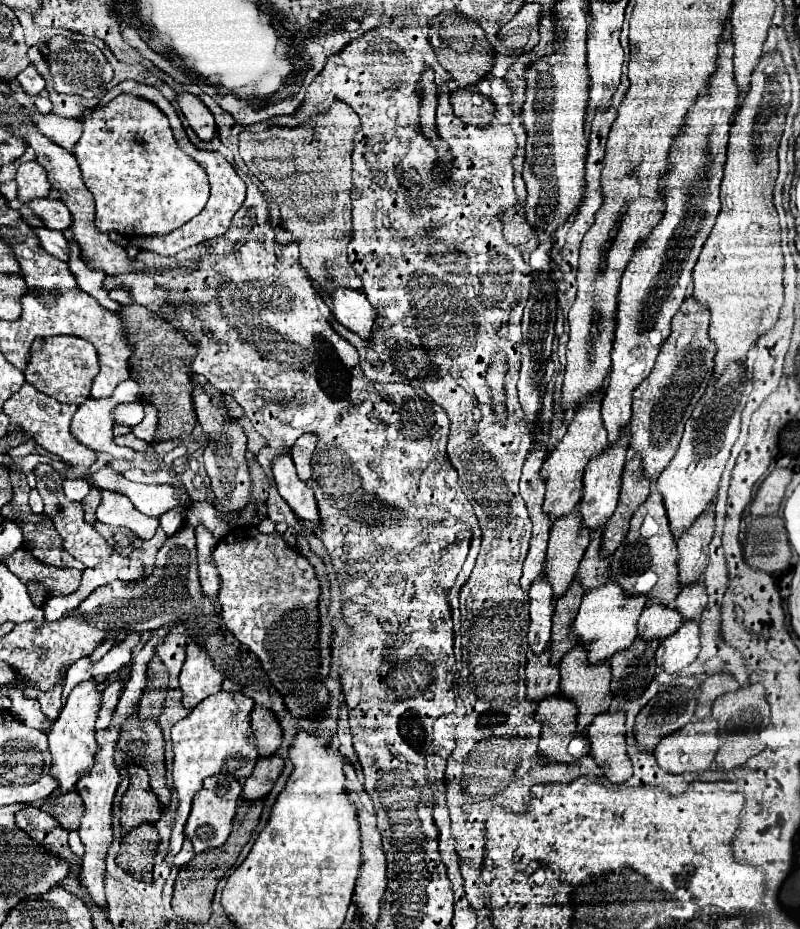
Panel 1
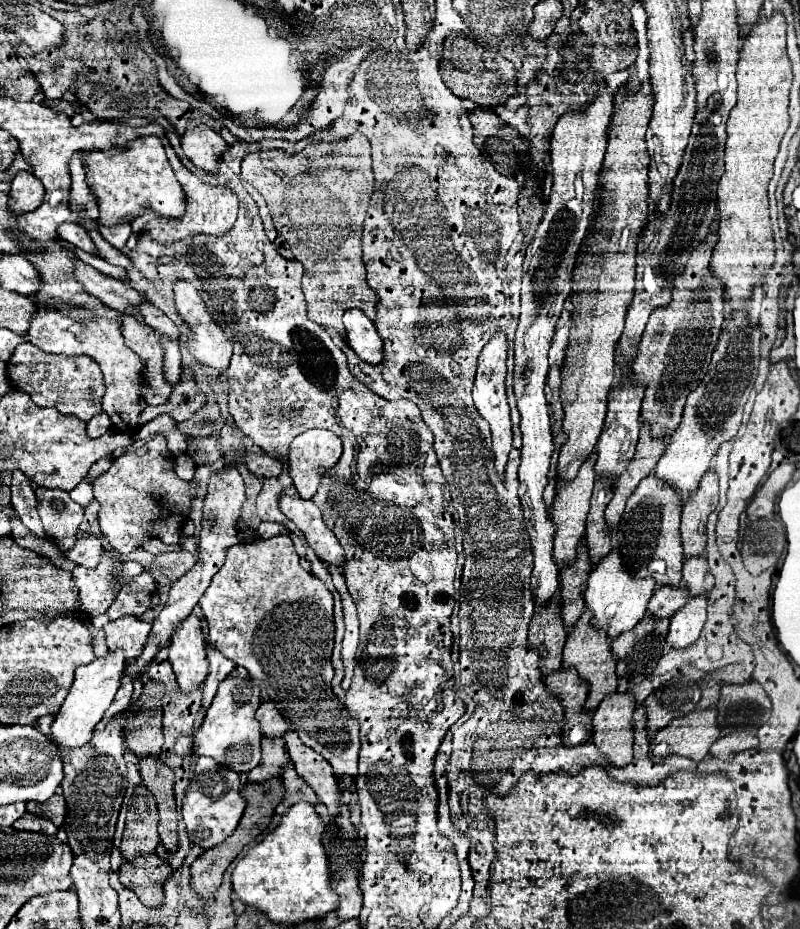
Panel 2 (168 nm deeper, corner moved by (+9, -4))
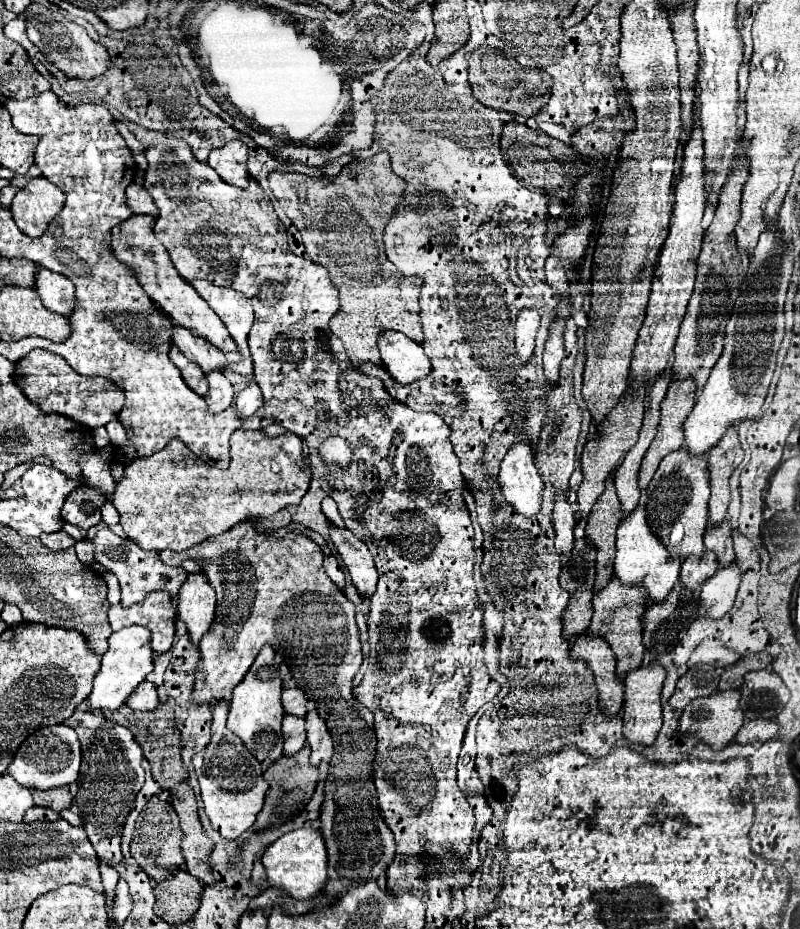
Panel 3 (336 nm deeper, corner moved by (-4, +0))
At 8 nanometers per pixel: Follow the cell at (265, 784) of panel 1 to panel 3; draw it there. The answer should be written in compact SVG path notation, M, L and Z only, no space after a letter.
M290 714L284 716L282 720L282 734L284 734L284 752L282 756L290 758L296 754L304 742L306 742L306 728L304 728L304 718L294 718Z

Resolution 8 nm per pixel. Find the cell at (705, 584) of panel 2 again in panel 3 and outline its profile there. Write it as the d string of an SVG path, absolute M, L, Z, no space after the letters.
M724 520L722 526L708 526L708 530L704 534L704 546L706 546L706 550L710 550L710 552L716 554L720 568L730 566L734 562L730 522Z

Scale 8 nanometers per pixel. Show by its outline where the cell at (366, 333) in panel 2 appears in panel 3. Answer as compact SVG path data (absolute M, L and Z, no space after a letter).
M384 330L378 336L378 350L388 374L400 382L410 384L426 374L430 374L430 360L424 350L396 330Z

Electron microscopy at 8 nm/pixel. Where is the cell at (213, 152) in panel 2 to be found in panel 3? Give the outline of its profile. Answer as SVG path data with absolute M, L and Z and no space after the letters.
M230 140L222 148L210 150L208 164L218 172L218 176L238 188L248 186L248 146L242 140Z

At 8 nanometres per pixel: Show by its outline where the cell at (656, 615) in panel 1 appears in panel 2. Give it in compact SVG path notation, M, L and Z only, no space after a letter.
M659 586L653 594L647 610L653 614L653 618L671 618L685 602L689 600L689 592L679 586Z

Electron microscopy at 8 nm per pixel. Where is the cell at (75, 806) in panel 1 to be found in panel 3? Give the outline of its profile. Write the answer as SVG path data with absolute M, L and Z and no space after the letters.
M58 788L58 790L32 790L34 794L34 804L38 806L46 806L46 808L52 808L54 812L62 812L66 808L72 806L72 794L70 794L70 788Z

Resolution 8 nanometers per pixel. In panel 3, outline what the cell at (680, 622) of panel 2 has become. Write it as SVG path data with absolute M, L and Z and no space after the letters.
M728 566L716 570L712 578L708 578L700 592L700 604L706 610L706 616L710 620L720 620L734 604L736 592L738 592L738 566Z

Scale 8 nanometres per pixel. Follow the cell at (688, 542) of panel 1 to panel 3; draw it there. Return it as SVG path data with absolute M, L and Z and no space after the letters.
M730 430L726 438L708 454L708 480L710 480L710 502L708 502L708 516L710 526L718 526L724 522L726 508L730 504L730 486L728 480L734 468L742 462L744 450L740 446L736 430Z

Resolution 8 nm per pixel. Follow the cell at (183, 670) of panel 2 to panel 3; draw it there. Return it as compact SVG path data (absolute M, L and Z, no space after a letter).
M190 574L178 594L178 620L186 624L190 642L200 640L212 630L216 618L216 594L204 574Z

